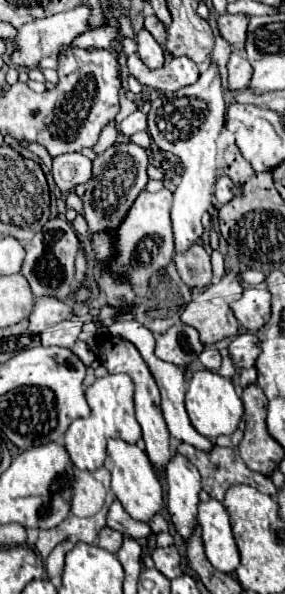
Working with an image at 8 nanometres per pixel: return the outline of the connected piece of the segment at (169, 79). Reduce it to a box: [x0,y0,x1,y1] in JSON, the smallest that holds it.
[127,54,199,92]

